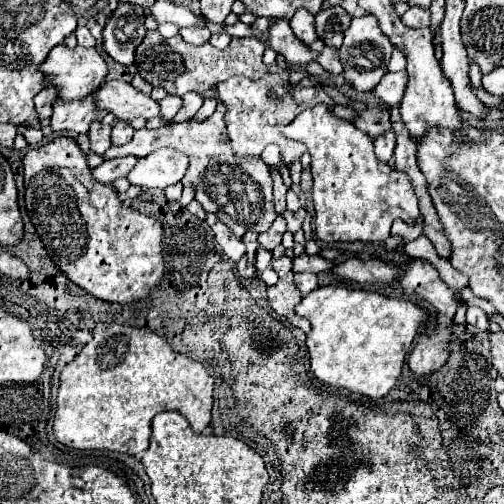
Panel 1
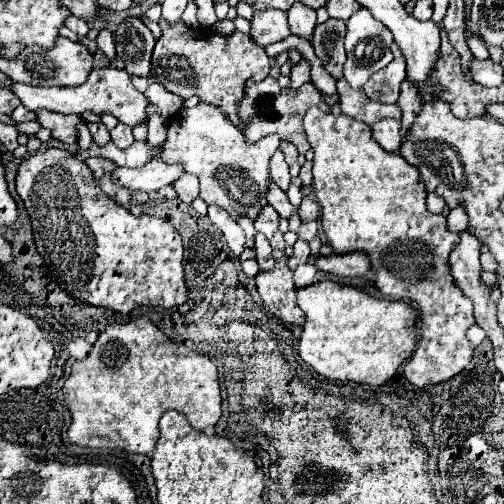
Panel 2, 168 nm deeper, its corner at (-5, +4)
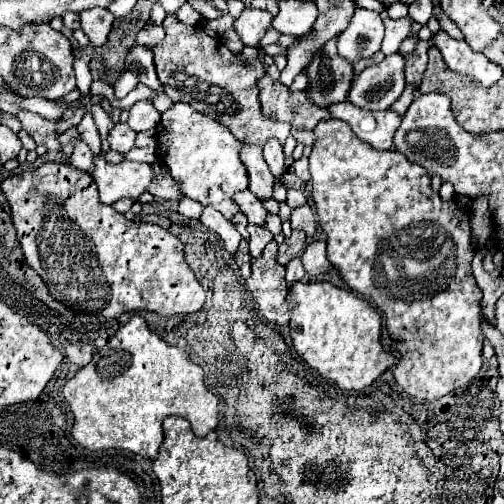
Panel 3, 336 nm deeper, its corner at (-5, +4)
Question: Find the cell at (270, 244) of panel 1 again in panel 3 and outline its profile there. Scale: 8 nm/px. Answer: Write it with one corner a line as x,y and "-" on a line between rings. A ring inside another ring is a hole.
249,189
235,193
235,203
239,205
239,209
241,209
243,215
249,219
251,225
265,225
267,211
265,211
265,207
261,205
261,201
259,201

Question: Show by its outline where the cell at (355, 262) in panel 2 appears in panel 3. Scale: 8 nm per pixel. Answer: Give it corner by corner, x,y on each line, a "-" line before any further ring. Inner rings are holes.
313,241
313,243
309,243
305,247
303,255
301,255
301,261
303,261
305,271
311,277
329,271
331,269
331,263
327,261
327,255
325,255
325,241

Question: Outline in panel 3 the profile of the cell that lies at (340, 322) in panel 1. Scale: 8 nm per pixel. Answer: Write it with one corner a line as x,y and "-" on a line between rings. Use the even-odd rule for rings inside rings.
327,281
317,283
293,283
287,293
287,301
293,303
291,309
291,339
295,351
307,361
309,367
317,369
319,375
325,379
331,379
339,385
343,391
361,391
369,387
381,373
385,373
389,367
397,363
397,359
391,355
391,351
385,351
381,345
381,321
379,313
363,299
355,297
351,291
339,289

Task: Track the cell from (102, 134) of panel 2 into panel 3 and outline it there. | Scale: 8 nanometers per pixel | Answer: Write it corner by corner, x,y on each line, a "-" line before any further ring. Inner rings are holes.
87,101
85,107
87,107
87,113
85,113
83,121
79,123
77,131
79,131
81,139
83,139
83,143
87,143
89,149
91,149
95,155
99,155
99,153
101,153
101,137
99,137
99,131
97,131
97,127
95,127
95,123
93,123
93,117
91,117
91,103

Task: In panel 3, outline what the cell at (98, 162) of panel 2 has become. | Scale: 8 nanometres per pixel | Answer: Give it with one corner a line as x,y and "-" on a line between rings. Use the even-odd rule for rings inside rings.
77,141
75,143
75,149
71,153
71,161
69,161
73,167
77,169
83,169
83,171
91,171
93,169
93,153
91,149
83,143
83,141

